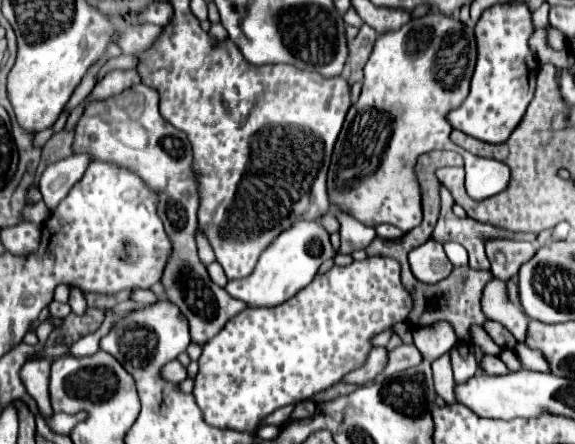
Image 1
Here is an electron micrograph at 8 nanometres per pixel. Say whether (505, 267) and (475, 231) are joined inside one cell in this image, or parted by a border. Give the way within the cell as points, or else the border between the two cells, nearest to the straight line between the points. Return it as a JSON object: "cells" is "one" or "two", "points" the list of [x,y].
{"cells":"two","points":[[490,270],[490,260],[488,260],[486,248],[484,248],[484,242],[487,239],[511,238],[517,241],[532,241]]}

